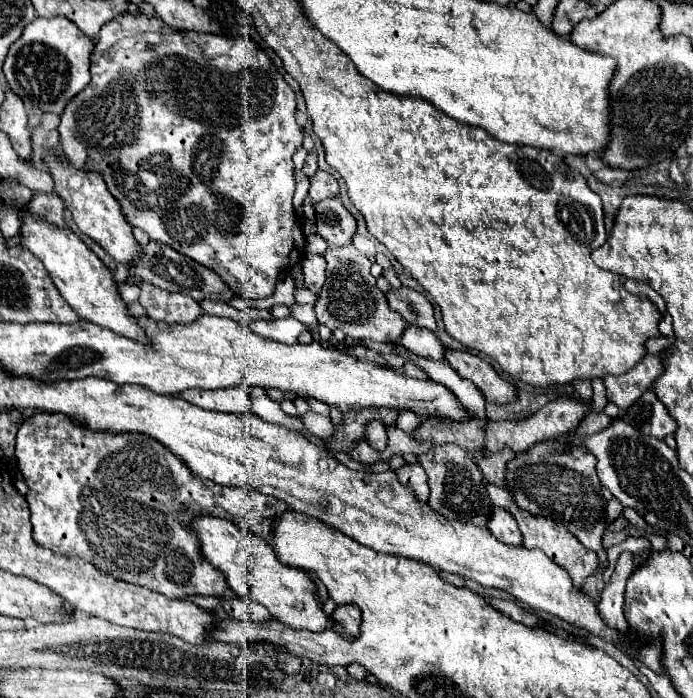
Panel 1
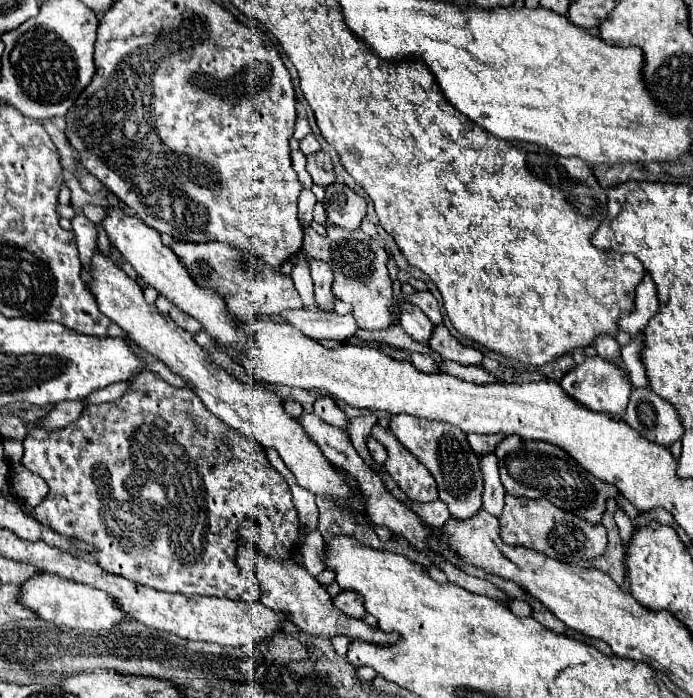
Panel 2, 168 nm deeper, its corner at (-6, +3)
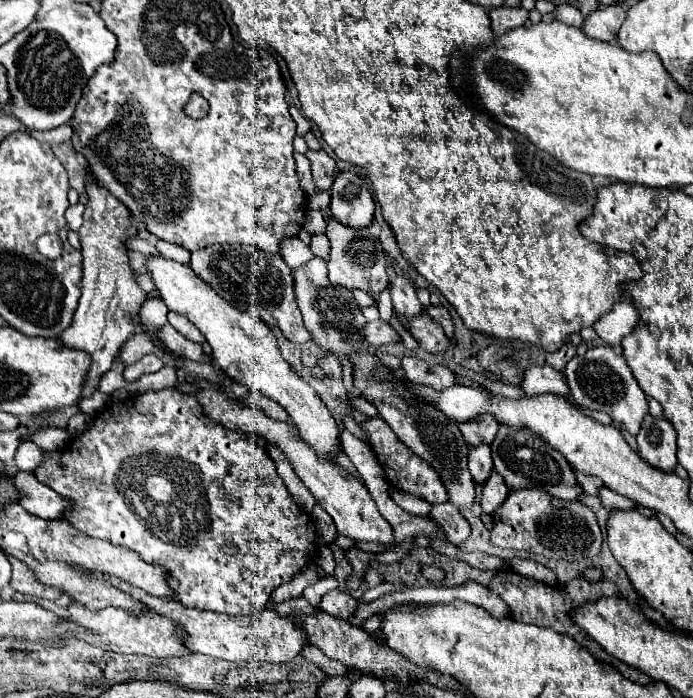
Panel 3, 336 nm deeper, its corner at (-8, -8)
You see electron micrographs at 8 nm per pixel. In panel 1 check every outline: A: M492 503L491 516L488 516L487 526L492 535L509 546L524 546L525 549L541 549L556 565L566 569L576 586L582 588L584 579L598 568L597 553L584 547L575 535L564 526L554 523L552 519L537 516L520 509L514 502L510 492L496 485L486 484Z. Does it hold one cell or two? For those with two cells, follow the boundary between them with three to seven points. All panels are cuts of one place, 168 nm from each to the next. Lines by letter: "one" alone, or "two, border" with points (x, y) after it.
A: two, border (492, 504), (505, 508), (512, 515), (517, 524), (522, 545)

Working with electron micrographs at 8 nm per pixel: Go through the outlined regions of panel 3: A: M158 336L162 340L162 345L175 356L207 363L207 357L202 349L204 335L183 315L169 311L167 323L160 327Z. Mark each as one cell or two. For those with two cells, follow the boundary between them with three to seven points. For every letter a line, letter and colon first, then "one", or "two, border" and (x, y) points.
A: two, border (167, 321), (186, 338), (201, 344)

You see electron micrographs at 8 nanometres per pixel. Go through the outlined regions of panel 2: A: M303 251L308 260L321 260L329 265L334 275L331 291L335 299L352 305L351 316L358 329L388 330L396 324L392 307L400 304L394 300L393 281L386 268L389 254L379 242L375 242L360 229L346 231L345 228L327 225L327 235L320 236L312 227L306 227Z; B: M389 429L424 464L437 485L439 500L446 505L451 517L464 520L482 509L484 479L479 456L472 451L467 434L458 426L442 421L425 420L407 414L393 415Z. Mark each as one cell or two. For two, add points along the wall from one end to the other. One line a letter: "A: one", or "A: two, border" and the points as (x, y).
A: one
B: one

